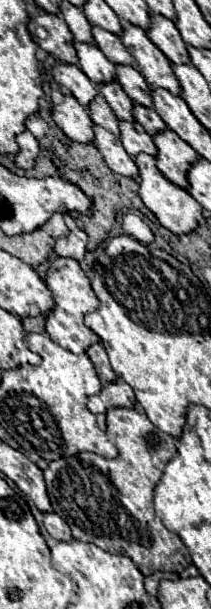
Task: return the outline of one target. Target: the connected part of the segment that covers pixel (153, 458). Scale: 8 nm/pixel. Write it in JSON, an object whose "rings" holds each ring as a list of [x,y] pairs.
{"rings":[[[110,409],[108,439],[116,445],[118,457],[104,459],[96,453],[80,453],[48,463],[44,471],[52,509],[72,529],[74,539],[98,545],[108,553],[122,553],[134,561],[144,577],[154,571],[184,573],[192,563],[182,539],[168,531],[152,507],[154,487],[166,463],[178,453],[176,439],[156,429],[138,409]]]}

